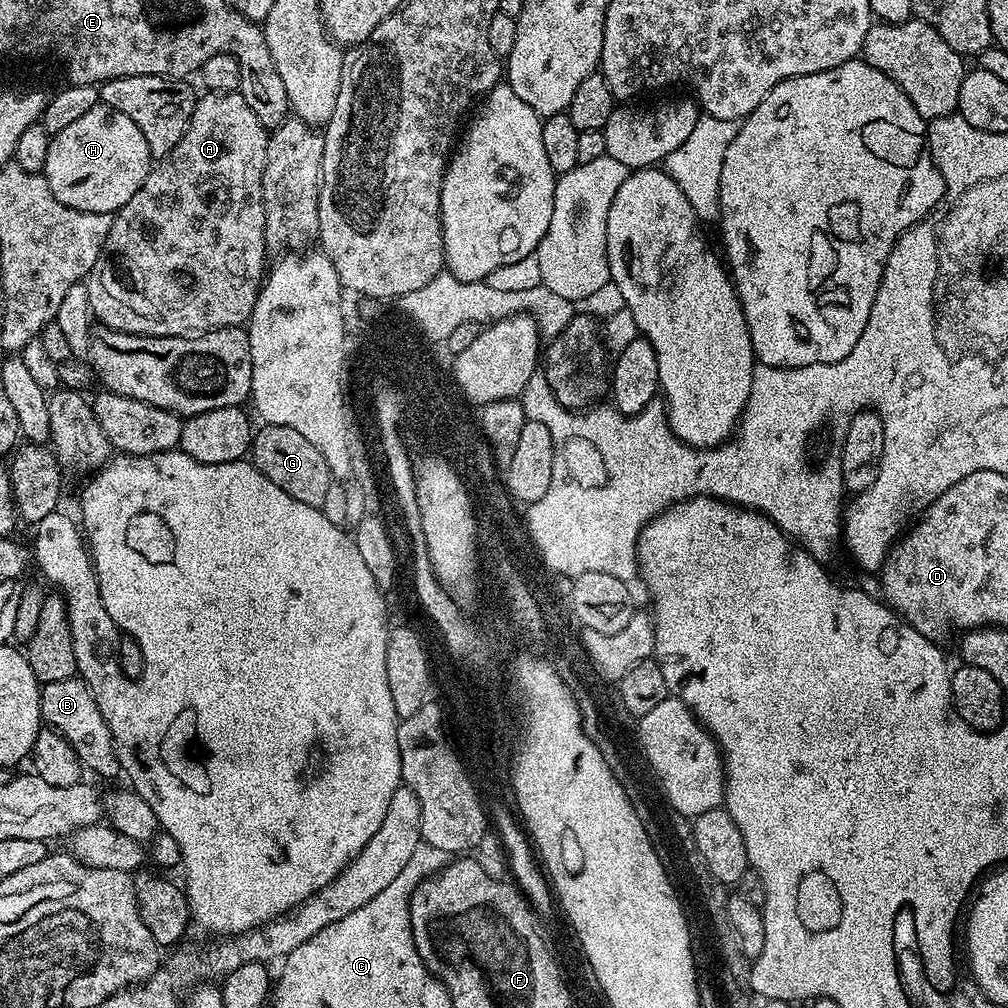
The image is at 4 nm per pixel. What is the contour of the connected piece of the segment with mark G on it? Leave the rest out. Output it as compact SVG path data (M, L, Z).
M264 424L263 427L253 435L250 449L251 463L278 490L286 490L290 498L298 498L298 502L306 502L306 506L319 508L326 498L326 490L334 483L332 471L326 466L326 458L316 447L311 444L303 434L298 434L298 430L290 430L290 426L274 426Z

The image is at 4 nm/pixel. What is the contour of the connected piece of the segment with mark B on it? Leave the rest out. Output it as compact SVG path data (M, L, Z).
M79 678L50 682L40 690L40 719L47 727L52 728L70 746L74 746L74 754L78 754L81 765L88 768L96 776L121 775L120 759L116 753L116 743L108 725L108 716L103 712L101 701L90 694L84 681Z

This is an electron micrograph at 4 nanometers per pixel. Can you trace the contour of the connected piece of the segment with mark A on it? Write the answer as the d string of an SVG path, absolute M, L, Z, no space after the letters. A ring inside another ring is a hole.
M239 91L213 92L201 95L197 99L196 109L190 118L190 126L182 142L178 142L178 146L170 156L165 156L153 167L148 173L146 182L142 182L138 194L134 194L134 198L130 198L130 202L126 202L126 206L122 206L119 212L113 215L110 234L106 238L102 254L86 277L93 317L103 327L113 328L115 332L138 332L141 336L190 336L212 332L215 328L239 328L247 325L252 318L260 285L266 279L266 266L264 268L266 210L262 194L262 174L268 161L266 150L269 135L269 129L264 128L262 122L258 122L254 110L250 110L250 106ZM112 300L116 304L125 304L132 312L112 312Z

